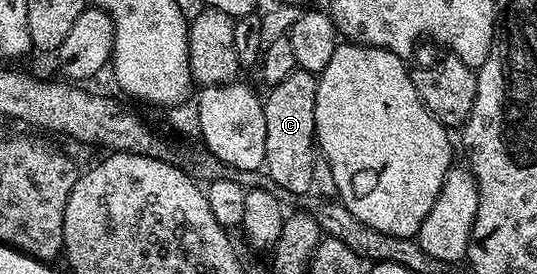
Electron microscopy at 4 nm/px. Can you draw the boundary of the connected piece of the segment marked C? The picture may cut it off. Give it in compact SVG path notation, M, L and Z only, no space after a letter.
M297 68L294 72L290 72L290 76L286 76L286 80L271 87L267 91L268 95L265 93L262 98L266 120L266 154L263 169L268 170L269 176L272 177L271 185L281 186L276 188L283 191L285 195L286 193L307 195L313 189L312 169L317 157L314 153L316 80L317 75Z

